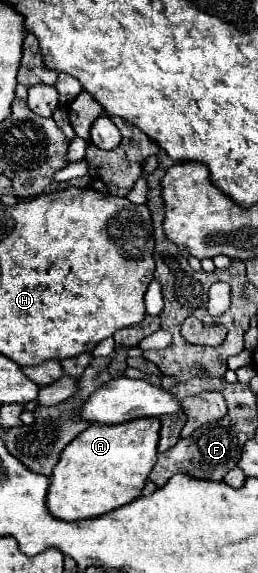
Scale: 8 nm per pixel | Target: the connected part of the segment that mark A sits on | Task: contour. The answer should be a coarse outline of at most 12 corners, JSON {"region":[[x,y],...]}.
{"region":[[159,418],[89,426],[47,492],[59,520],[135,500],[157,462]]}

